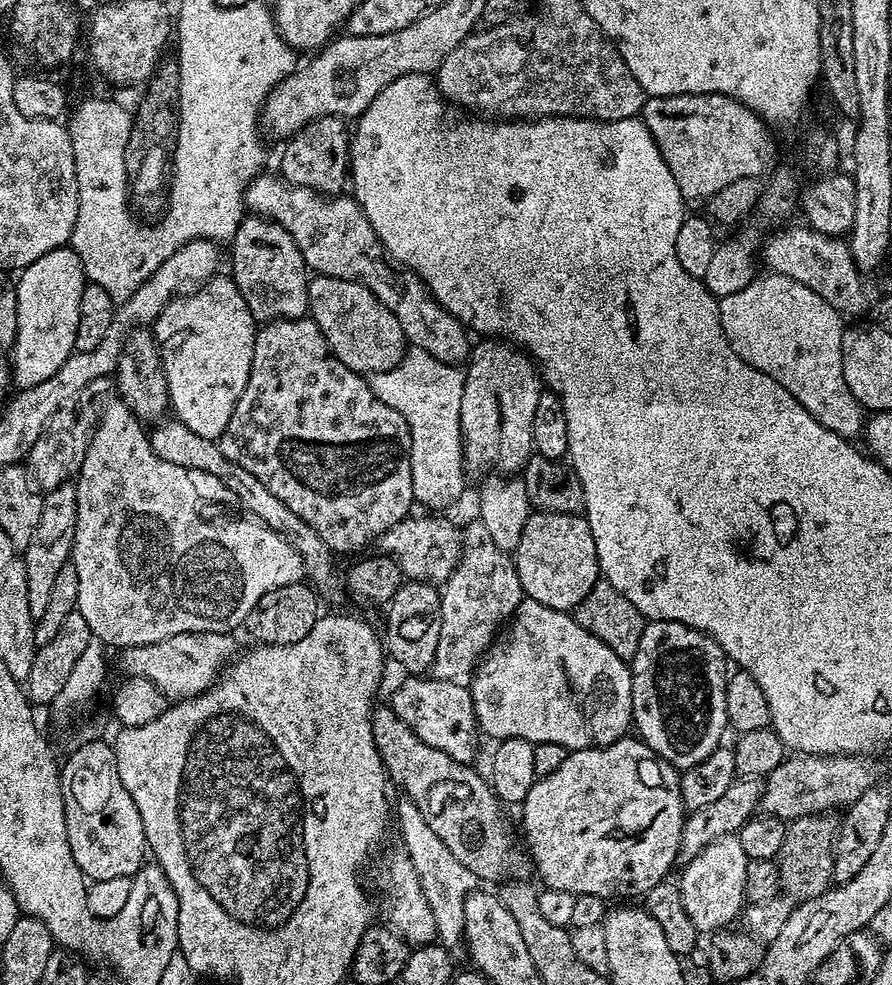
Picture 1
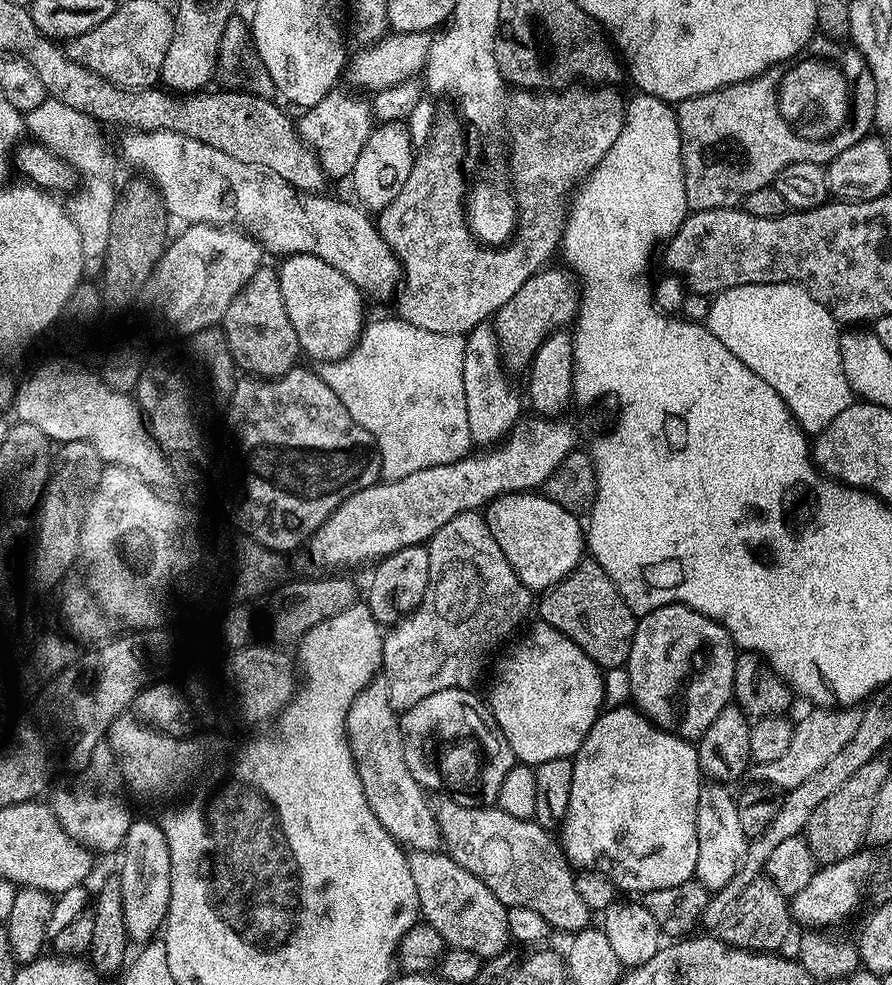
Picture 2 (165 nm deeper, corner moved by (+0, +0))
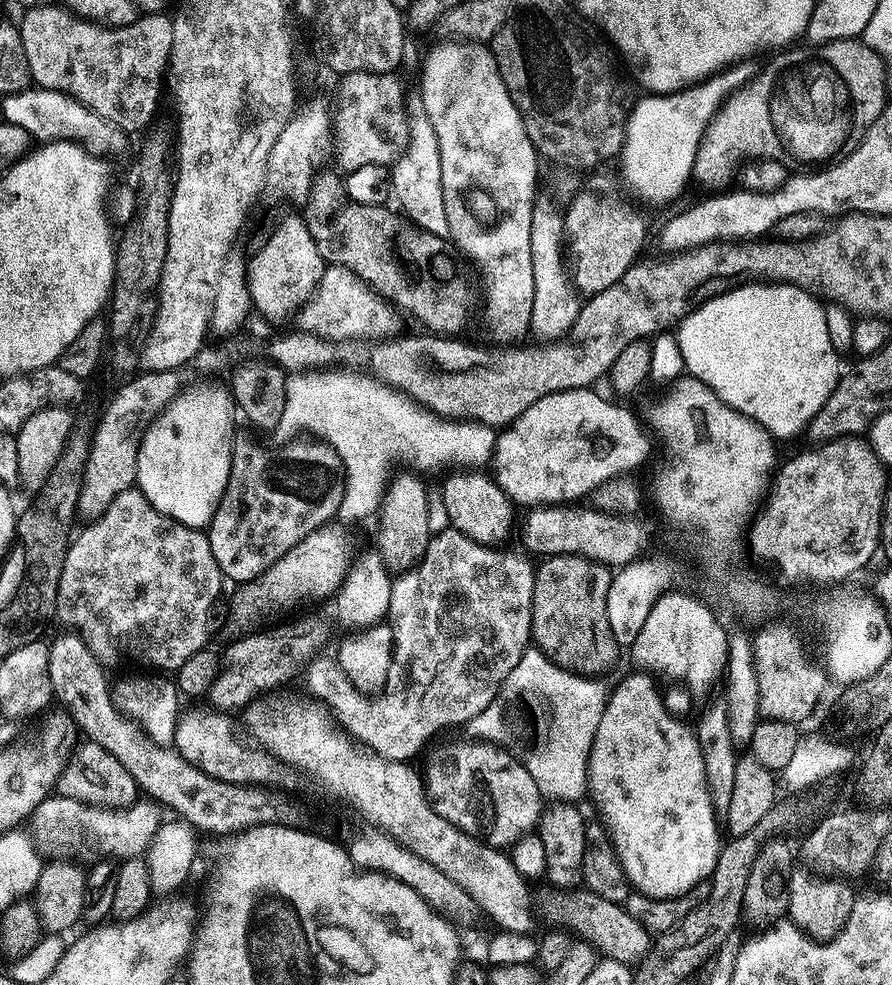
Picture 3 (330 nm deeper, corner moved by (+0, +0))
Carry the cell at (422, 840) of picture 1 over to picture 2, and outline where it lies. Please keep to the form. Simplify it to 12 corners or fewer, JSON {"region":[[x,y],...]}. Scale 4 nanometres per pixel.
{"region":[[377,678],[350,706],[348,745],[370,810],[397,844],[437,851],[440,827],[406,766]]}

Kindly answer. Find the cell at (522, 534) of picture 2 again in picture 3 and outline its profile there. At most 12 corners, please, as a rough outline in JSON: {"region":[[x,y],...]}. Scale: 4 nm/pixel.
{"region":[[456,470],[444,484],[447,523],[503,545],[514,505],[491,475]]}

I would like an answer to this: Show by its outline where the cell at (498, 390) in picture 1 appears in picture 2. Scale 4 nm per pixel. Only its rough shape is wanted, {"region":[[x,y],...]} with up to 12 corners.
{"region":[[541,270],[496,311],[503,363],[523,373],[576,319],[569,273]]}

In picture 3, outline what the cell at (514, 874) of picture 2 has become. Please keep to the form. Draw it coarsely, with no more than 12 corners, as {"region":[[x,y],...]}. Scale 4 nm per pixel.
{"region":[[556,890],[549,925],[610,960],[636,962],[650,934],[589,890]]}

